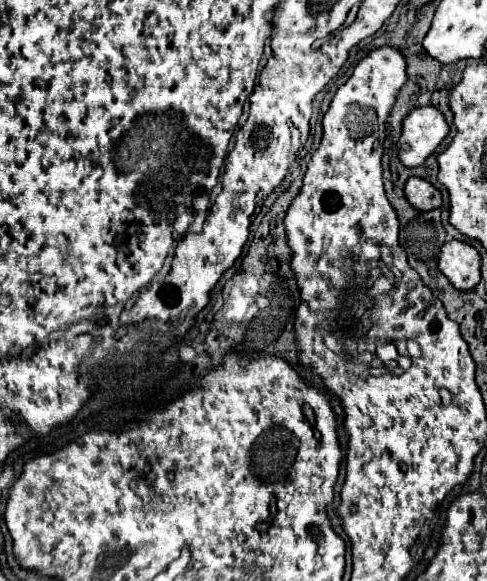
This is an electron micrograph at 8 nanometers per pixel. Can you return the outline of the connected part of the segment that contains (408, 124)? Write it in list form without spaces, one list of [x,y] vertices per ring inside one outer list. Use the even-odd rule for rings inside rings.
[[[416,107],[402,121],[402,133],[398,139],[398,157],[406,167],[422,165],[434,149],[448,135],[444,115],[432,107]]]

